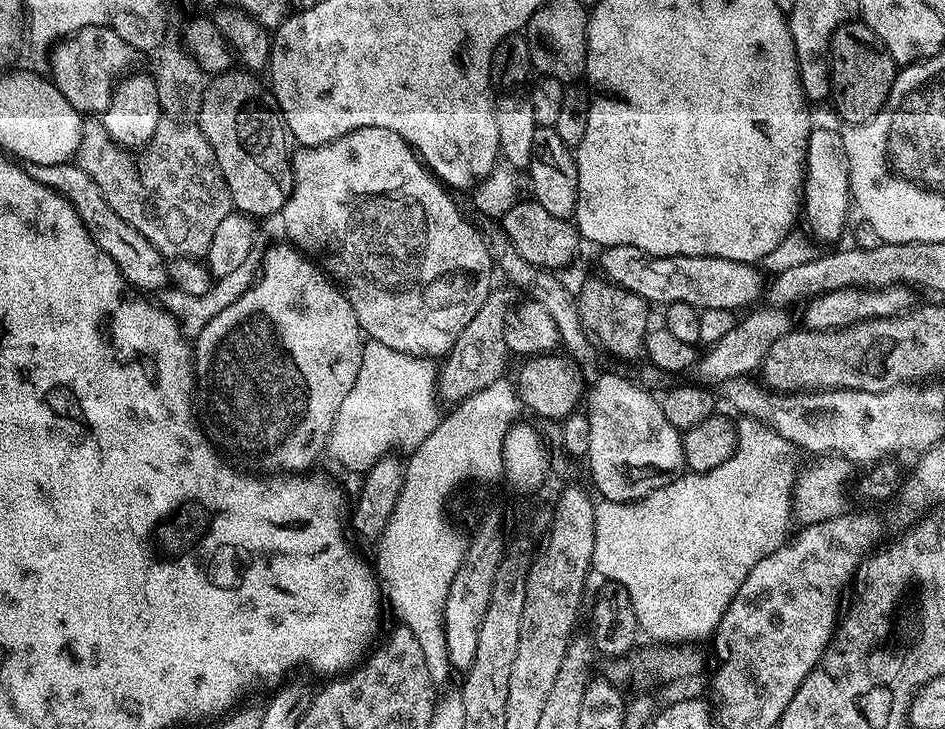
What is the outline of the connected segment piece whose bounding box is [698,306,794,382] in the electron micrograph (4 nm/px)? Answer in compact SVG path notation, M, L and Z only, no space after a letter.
M763 307L752 310L757 310L757 312L749 311L744 314L749 314L749 316L741 315L736 321L734 330L730 330L730 334L726 334L717 344L711 345L699 357L698 371L700 370L701 378L699 377L699 379L701 381L713 380L713 382L719 382L729 380L735 376L747 376L755 373L755 368L757 371L763 365L770 346L774 346L774 342L778 342L778 338L782 338L782 334L793 331L794 324L792 324L791 318L788 317L789 309L787 307Z

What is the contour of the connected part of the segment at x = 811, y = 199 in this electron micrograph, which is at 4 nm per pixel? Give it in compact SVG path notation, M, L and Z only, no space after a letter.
M813 127L804 159L802 185L802 212L808 215L808 224L820 240L836 240L844 232L844 223L850 212L850 174L846 146L842 146L840 132L834 129Z

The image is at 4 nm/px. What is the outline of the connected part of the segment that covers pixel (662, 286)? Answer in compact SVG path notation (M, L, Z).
M634 246L604 248L601 253L600 268L604 271L601 273L612 283L634 293L636 296L641 296L652 306L656 306L656 304L657 306L663 306L670 302L690 302L690 306L701 310L705 308L744 310L755 305L757 303L755 300L759 296L761 299L766 292L765 273L754 264L743 264L742 262L734 262L726 258L714 258L713 256L653 256L650 258L648 253L638 250Z

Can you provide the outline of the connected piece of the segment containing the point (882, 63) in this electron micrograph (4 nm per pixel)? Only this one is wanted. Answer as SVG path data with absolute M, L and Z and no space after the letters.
M863 22L838 26L832 35L830 49L832 65L832 94L830 104L845 125L865 124L888 100L896 81L898 66L882 46L882 42Z

